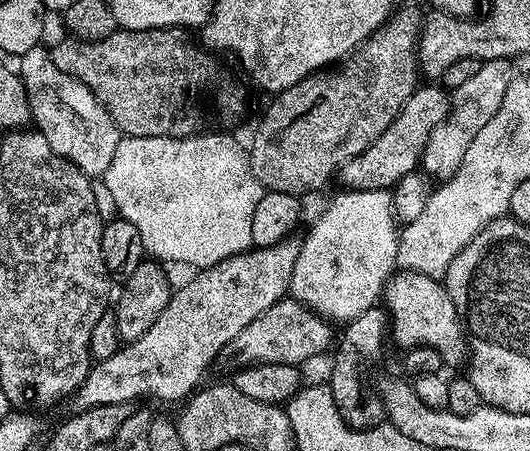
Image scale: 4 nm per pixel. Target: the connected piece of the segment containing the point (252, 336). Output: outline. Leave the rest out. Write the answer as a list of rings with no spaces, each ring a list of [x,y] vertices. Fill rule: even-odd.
[[[292,297],[281,298],[280,301],[276,301],[271,307],[267,309],[262,315],[257,316],[251,321],[235,337],[232,341],[230,348],[232,352],[236,352],[239,355],[243,355],[242,360],[246,364],[260,364],[264,362],[271,363],[283,363],[284,365],[296,365],[302,366],[303,362],[319,356],[325,352],[328,347],[332,346],[335,339],[335,333],[331,331],[332,324],[321,314],[315,312],[310,306],[302,304],[301,301],[297,301]]]

